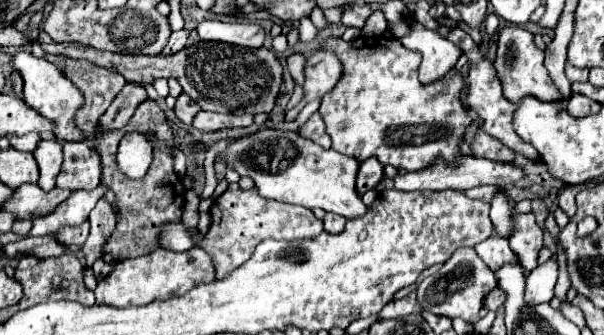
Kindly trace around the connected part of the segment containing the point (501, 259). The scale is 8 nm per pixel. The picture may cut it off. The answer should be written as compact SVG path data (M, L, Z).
M497 235L475 245L475 251L487 263L487 267L493 269L493 271L497 271L503 263L515 263L517 261L517 255L511 251L509 241L501 239Z

